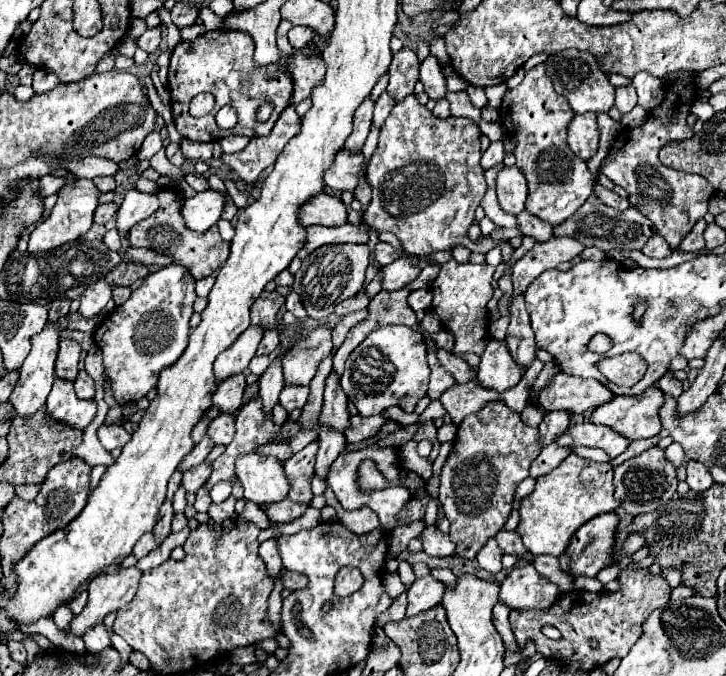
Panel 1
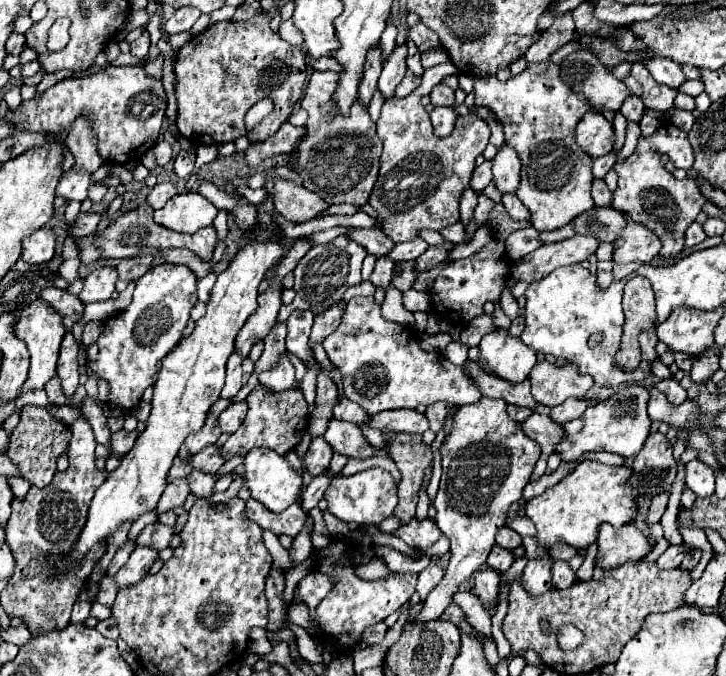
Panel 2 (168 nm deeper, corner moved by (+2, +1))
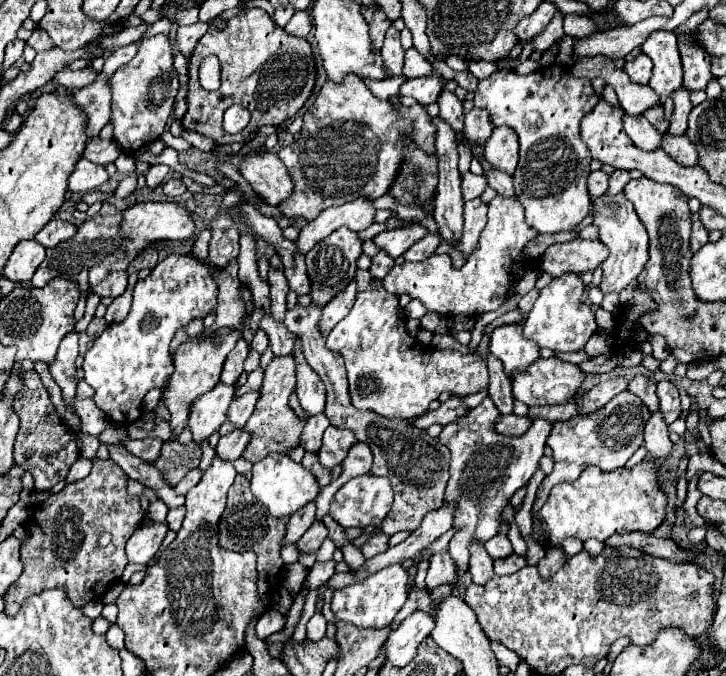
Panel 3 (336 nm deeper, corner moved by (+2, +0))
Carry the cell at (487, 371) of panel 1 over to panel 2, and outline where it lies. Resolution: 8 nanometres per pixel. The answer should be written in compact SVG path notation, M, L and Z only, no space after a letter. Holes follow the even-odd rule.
M506 329L488 333L480 345L480 361L500 379L520 383L536 365L536 353L520 339L508 335Z

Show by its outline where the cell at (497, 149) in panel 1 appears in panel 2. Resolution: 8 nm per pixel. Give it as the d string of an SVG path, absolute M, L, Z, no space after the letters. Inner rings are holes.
M484 161L480 167L474 169L472 175L472 189L474 191L484 191L484 187L492 181L492 161Z

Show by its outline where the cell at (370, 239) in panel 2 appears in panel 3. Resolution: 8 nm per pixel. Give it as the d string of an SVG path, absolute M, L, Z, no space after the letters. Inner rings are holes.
M414 222L406 228L398 228L398 230L386 230L382 234L378 234L374 238L376 246L384 252L388 252L392 258L402 256L412 244L416 244L416 240L422 240L428 234L428 228L424 228L422 224Z

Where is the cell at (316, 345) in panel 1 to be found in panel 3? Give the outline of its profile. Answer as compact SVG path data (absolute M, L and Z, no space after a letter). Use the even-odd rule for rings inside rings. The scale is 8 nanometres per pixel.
M356 282L348 284L348 288L344 288L344 292L340 292L340 296L334 296L322 310L322 318L320 318L320 330L324 334L328 334L328 330L332 330L336 326L336 322L340 322L352 308L356 300Z

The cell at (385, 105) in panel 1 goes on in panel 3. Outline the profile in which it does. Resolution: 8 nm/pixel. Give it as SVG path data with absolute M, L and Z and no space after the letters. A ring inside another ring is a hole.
M390 26L380 50L382 58L384 58L384 68L388 70L390 76L400 76L402 74L402 66L404 66L404 50L400 46L400 32Z

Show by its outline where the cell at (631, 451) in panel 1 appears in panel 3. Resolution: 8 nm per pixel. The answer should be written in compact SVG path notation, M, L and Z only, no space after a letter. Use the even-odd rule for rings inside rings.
M662 380L662 382L658 382L658 398L660 398L660 410L664 414L666 424L672 424L682 414L678 388L672 382Z

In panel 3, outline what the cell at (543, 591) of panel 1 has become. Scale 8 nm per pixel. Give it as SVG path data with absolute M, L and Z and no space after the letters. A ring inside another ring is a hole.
M550 548L550 550L546 552L546 556L538 562L540 576L542 576L542 578L550 578L552 574L556 574L556 572L564 566L566 560L568 560L568 556L566 556L566 552L564 552L562 548Z

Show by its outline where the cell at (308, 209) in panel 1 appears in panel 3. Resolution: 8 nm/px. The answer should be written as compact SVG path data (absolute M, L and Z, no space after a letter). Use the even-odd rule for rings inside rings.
M272 152L246 154L240 162L240 174L270 206L278 206L292 194L292 180L282 160Z

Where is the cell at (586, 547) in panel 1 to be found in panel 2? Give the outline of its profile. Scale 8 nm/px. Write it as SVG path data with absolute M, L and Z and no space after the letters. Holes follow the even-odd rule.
M610 523L598 527L598 555L596 565L604 571L616 569L626 561L636 561L650 551L648 537L640 533L632 523L612 527Z

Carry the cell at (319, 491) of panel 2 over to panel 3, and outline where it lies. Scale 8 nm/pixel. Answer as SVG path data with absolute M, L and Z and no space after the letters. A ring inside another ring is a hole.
M310 502L306 508L302 508L302 510L298 510L296 514L290 516L290 522L286 524L286 534L284 534L282 546L294 544L312 526L314 512L316 512L316 506L314 506L314 502Z

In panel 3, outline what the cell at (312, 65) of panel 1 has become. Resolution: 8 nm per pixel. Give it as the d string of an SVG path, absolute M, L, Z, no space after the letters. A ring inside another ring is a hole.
M346 76L342 84L328 80L318 92L314 106L304 114L302 140L304 144L290 144L278 152L294 182L292 196L278 210L286 218L310 222L330 206L340 206L360 196L384 196L398 176L408 140L428 154L436 152L436 126L426 106L396 108L390 100L376 98L358 76Z

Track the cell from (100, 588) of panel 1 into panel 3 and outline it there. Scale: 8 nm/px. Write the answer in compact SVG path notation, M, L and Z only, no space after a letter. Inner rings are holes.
M142 522L142 526L126 542L126 556L130 564L148 564L160 550L168 532L166 522Z

